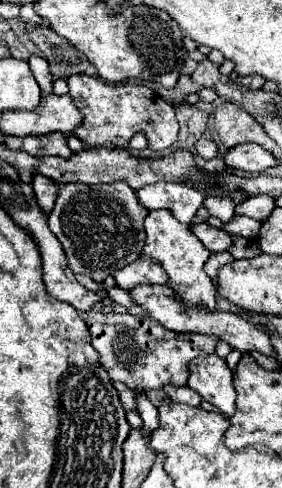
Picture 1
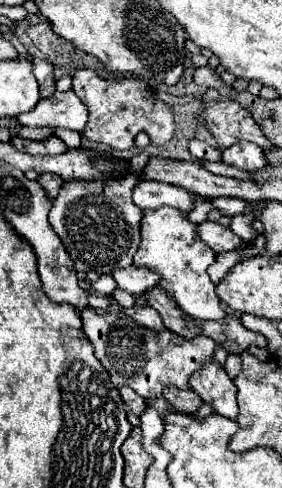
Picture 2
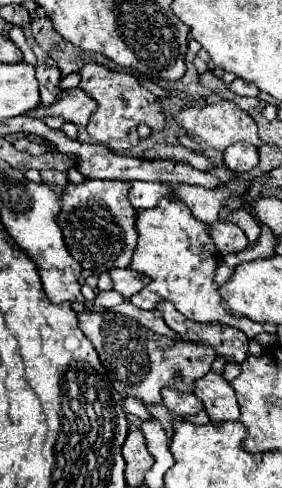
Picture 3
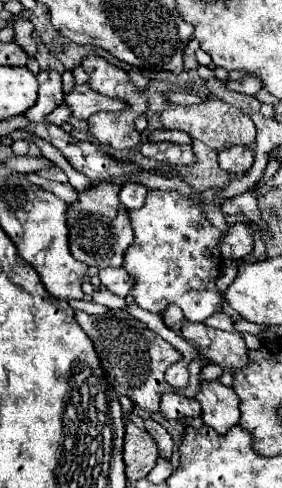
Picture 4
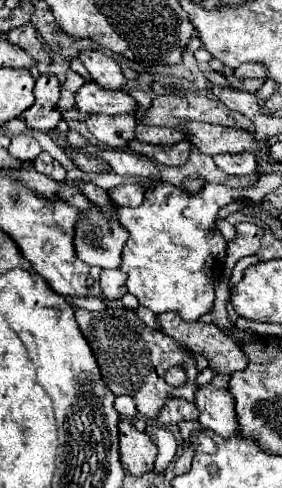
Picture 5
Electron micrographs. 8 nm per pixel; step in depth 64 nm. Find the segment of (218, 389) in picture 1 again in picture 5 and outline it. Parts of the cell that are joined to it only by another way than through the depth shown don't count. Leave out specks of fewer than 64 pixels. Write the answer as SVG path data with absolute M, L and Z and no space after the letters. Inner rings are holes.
M212 384L196 392L196 406L200 410L198 422L222 438L232 438L238 432L234 400L226 390L218 390Z

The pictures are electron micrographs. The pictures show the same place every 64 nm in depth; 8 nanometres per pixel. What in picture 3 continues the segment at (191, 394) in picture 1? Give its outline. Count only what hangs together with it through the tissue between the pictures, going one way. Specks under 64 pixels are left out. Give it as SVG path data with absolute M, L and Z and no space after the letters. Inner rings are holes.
M172 388L162 390L162 402L176 416L198 414L202 410L202 402L194 394L180 394L180 392L172 390Z

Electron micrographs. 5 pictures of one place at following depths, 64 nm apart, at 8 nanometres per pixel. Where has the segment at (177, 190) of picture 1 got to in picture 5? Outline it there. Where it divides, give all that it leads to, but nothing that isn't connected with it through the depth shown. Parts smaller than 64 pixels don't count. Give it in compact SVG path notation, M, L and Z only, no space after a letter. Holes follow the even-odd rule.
M126 184L126 186L116 186L108 190L108 196L116 206L140 206L144 192L140 186L136 188L136 184Z

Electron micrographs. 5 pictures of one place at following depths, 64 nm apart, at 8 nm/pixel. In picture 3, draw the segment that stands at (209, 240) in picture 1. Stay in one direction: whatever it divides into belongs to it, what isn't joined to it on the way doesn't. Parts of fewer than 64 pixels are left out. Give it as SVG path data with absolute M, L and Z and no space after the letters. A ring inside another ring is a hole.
M216 222L210 226L210 236L220 254L242 252L250 246L244 230L232 222Z

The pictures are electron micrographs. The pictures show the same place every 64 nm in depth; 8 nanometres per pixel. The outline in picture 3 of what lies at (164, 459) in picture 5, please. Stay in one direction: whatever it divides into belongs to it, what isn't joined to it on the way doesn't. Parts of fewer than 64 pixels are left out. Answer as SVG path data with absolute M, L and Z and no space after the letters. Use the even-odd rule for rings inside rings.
M136 397L124 398L124 409L126 412L135 414L142 421L150 420L151 418L147 406Z

